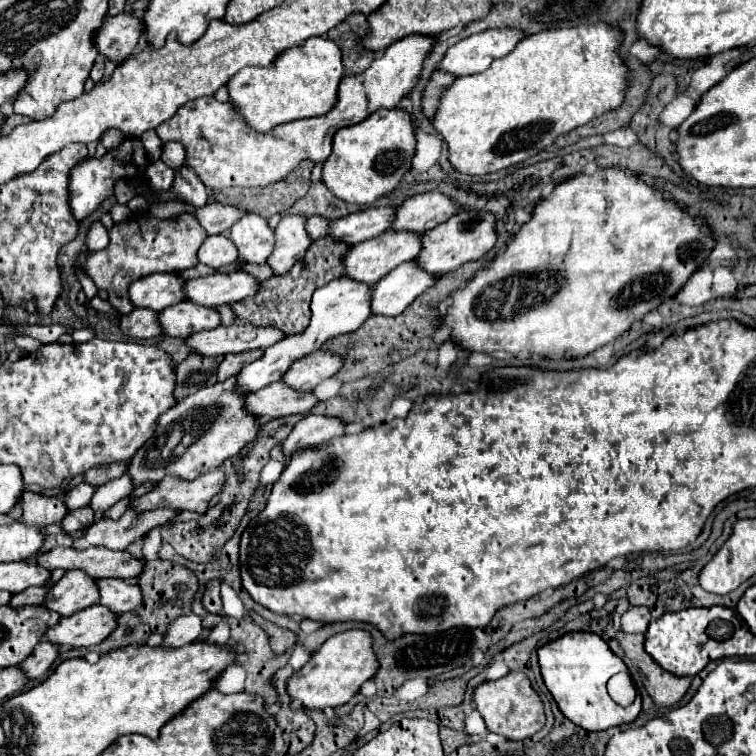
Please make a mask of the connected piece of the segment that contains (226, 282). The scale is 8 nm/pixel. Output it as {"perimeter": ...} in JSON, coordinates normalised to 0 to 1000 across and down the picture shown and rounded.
{"perimeter":[[[323,358],[283,361],[243,372],[241,385],[246,398],[270,406],[286,406],[286,403],[304,403],[315,396],[336,390],[336,385],[341,385],[341,372],[331,369],[331,364],[325,364]]]}

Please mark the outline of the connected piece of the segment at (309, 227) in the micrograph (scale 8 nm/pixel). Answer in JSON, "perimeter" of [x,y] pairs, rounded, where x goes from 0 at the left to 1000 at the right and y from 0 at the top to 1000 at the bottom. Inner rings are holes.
{"perimeter":[[[415,284],[415,290],[407,290],[407,292],[405,292],[405,308],[407,308],[407,313],[410,313],[413,319],[429,313],[434,295],[437,295],[434,290],[421,290],[418,284]]]}

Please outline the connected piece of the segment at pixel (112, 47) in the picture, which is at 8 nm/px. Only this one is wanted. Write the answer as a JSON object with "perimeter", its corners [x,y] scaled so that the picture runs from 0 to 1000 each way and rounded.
{"perimeter":[[[159,17],[151,22],[140,22],[135,36],[124,44],[127,67],[151,83],[164,81],[180,62],[188,49],[188,30],[183,22],[172,17]]]}

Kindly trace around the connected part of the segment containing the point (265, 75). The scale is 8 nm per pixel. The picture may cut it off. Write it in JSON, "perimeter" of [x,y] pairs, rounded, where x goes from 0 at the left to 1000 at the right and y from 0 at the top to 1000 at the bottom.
{"perimeter":[[[410,49],[399,60],[373,67],[357,89],[323,89],[310,102],[304,102],[299,110],[302,134],[328,168],[352,176],[365,165],[389,157],[421,155],[437,147],[442,142],[444,118],[452,99],[455,89],[447,60],[437,57],[431,49]]]}

